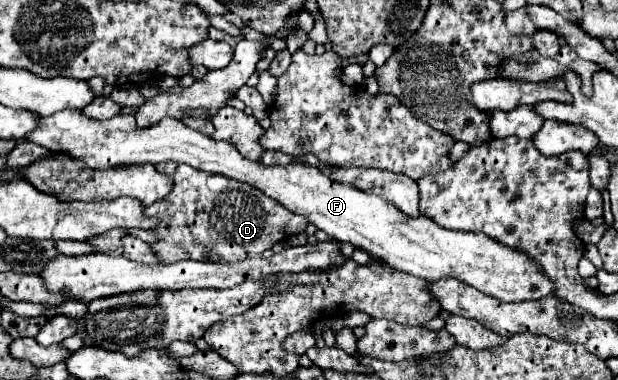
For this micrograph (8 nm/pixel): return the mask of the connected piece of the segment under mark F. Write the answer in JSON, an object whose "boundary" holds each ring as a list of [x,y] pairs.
{"boundary":[[[61,111],[51,117],[41,117],[39,127],[27,135],[29,141],[47,147],[55,153],[67,153],[81,159],[91,169],[109,169],[115,165],[135,163],[187,163],[207,173],[219,173],[235,181],[245,181],[261,189],[267,197],[275,199],[289,211],[305,215],[309,223],[325,231],[331,239],[341,243],[353,243],[373,257],[383,259],[397,271],[405,271],[413,277],[427,281],[455,277],[471,287],[477,287],[485,295],[501,301],[529,301],[553,295],[553,283],[541,273],[533,259],[523,251],[505,247],[495,239],[471,231],[449,231],[437,227],[425,215],[407,217],[391,203],[385,203],[373,193],[355,189],[353,185],[335,183],[323,175],[317,167],[307,163],[293,163],[285,167],[267,167],[259,161],[245,159],[231,143],[215,141],[199,131],[189,129],[185,123],[165,117],[153,127],[137,127],[133,115],[119,113],[107,121],[93,121],[81,111]]]}

